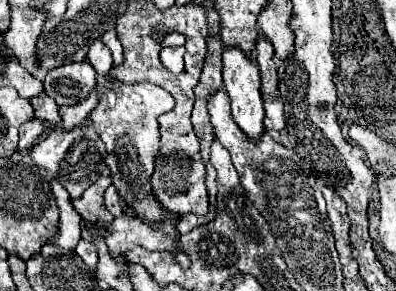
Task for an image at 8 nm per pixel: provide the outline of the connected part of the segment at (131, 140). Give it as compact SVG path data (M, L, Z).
M99 77L97 89L101 93L99 105L91 111L91 121L95 125L97 135L107 147L105 163L111 169L113 185L121 201L135 211L135 217L143 217L149 225L161 229L161 233L173 233L175 249L171 251L173 257L181 267L189 267L189 257L179 245L179 231L177 231L177 215L169 213L151 191L151 175L155 169L155 157L159 153L159 115L173 109L175 99L161 87L151 83L137 83L125 85L121 81L113 81L109 77Z

